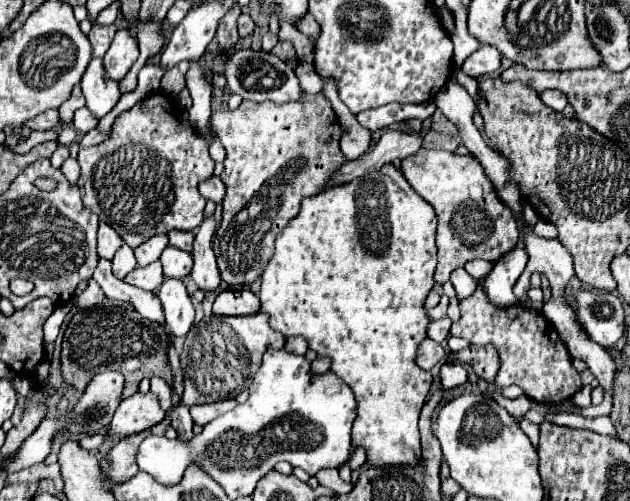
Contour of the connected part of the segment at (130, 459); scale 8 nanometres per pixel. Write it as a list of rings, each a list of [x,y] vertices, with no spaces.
[[[170,411],[166,413],[164,423],[158,423],[158,427],[152,427],[150,431],[142,431],[136,435],[130,435],[126,439],[120,439],[108,453],[106,459],[110,459],[110,471],[108,477],[114,479],[116,483],[130,479],[132,475],[138,473],[138,465],[136,465],[136,451],[138,451],[138,443],[146,437],[146,435],[164,435],[166,429],[170,427]]]

